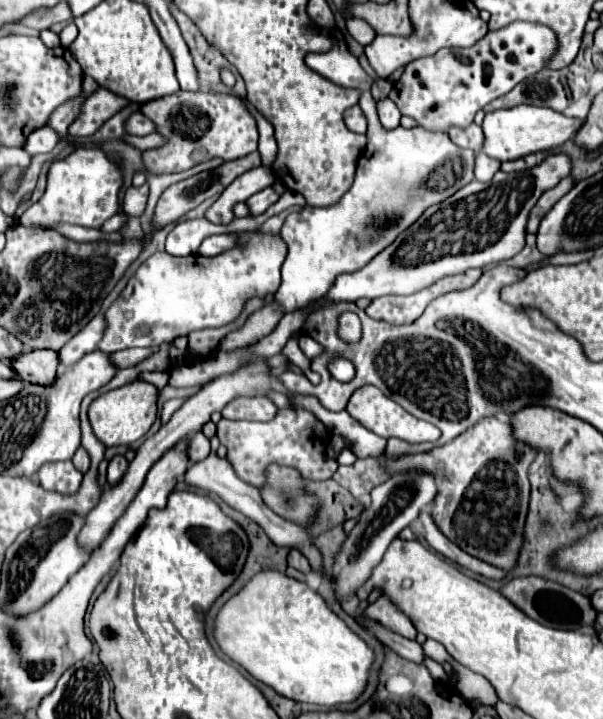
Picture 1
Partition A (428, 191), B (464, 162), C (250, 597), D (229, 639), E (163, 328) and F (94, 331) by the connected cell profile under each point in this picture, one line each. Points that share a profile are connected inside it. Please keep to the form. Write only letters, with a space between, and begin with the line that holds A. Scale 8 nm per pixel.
A B
C D
E
F

